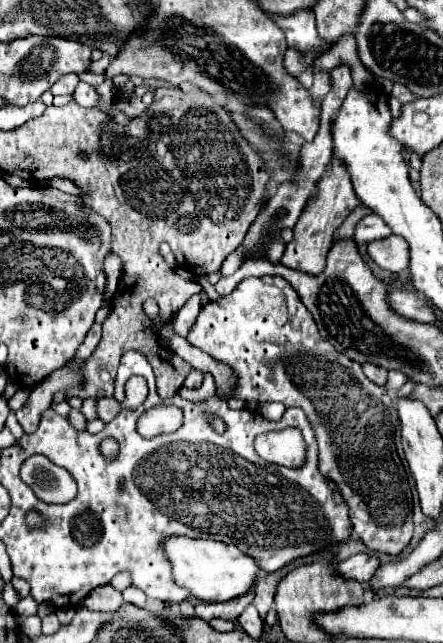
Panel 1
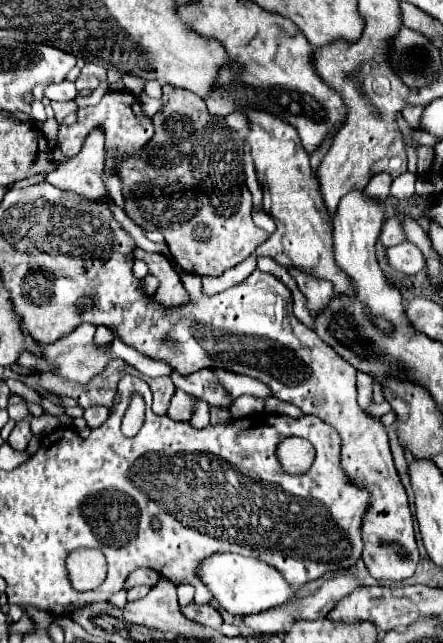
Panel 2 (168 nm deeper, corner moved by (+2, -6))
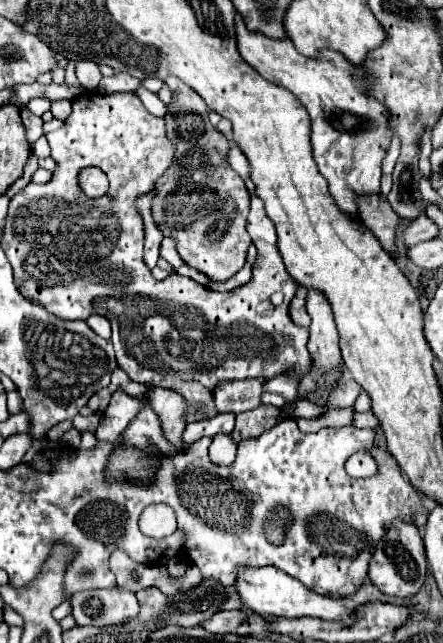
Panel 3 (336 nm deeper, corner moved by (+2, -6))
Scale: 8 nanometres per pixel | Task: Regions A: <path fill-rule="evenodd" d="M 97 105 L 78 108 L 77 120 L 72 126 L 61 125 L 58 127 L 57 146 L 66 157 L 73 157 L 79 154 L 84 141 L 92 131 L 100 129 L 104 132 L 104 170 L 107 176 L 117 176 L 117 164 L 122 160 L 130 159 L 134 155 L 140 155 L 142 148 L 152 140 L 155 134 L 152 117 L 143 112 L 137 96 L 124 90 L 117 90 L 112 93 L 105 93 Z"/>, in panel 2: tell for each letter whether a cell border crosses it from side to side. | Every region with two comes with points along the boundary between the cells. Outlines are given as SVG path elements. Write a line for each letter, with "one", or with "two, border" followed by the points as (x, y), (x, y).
A: one

